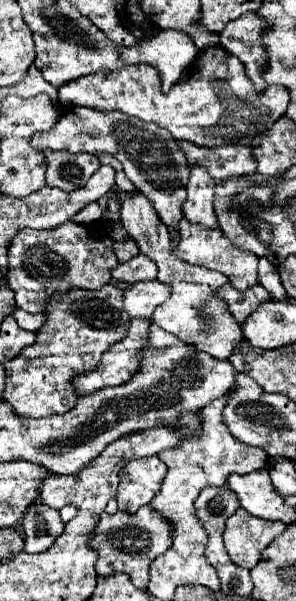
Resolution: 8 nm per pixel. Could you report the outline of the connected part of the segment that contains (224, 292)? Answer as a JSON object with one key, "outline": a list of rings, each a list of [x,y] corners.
{"outline":[[[226,283],[216,291],[216,297],[224,299],[224,303],[228,305],[228,311],[238,321],[238,325],[242,325],[258,309],[260,303],[272,301],[272,293],[268,293],[260,283],[246,291],[238,291],[234,285]]]}

